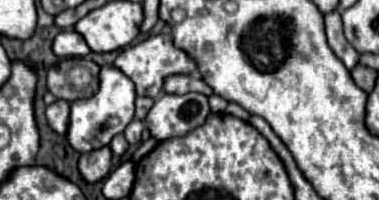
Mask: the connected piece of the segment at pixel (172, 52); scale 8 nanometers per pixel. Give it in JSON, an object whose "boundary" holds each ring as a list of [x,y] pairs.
{"boundary":[[[167,33],[151,35],[149,39],[141,41],[139,45],[131,45],[131,47],[123,49],[119,53],[119,57],[115,59],[115,67],[119,71],[123,71],[135,83],[137,95],[145,95],[145,97],[153,97],[153,99],[163,91],[163,83],[167,77],[189,75],[195,71],[195,63],[191,63],[191,59],[173,45],[173,41]]]}

